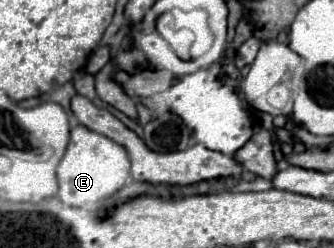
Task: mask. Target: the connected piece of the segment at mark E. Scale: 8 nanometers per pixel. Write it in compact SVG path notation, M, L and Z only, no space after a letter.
M75 125L71 129L71 133L73 135L69 141L69 147L63 155L63 161L57 167L59 199L65 205L85 207L91 203L99 203L99 201L111 197L113 193L117 193L131 175L131 163L129 163L127 149L123 145L107 139L105 135L85 129L83 125Z

